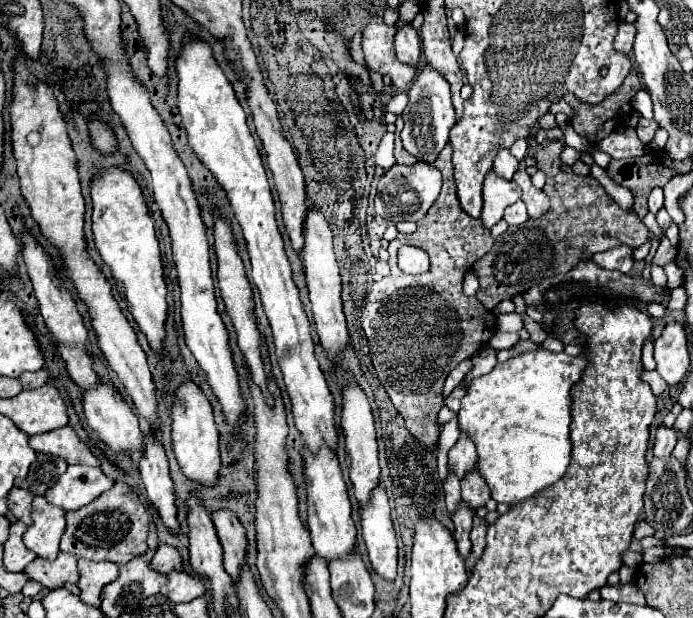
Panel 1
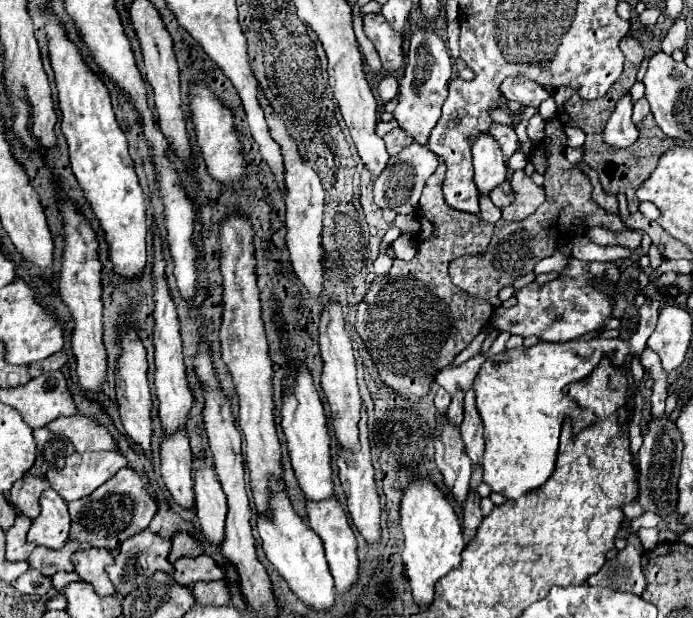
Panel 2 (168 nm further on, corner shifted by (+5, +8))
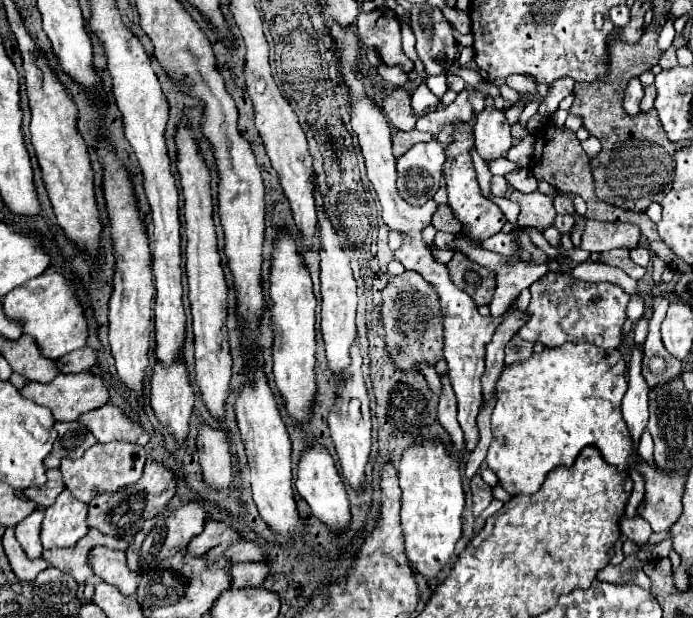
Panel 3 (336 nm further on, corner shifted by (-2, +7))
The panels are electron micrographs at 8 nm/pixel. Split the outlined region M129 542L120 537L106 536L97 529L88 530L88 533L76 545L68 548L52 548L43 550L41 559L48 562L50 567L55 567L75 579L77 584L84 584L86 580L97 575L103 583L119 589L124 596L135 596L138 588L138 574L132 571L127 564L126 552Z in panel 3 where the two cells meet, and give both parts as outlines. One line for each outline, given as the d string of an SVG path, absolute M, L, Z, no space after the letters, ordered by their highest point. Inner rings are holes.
M97 529L88 530L88 533L76 545L68 548L52 548L43 550L41 559L75 579L77 584L84 584L94 575L88 563L88 554L93 547L103 546L113 551L127 551L129 542L120 537L106 536Z
M103 546L93 547L88 554L88 563L94 575L100 577L103 583L118 588L124 596L135 596L138 574L128 567L126 552Z

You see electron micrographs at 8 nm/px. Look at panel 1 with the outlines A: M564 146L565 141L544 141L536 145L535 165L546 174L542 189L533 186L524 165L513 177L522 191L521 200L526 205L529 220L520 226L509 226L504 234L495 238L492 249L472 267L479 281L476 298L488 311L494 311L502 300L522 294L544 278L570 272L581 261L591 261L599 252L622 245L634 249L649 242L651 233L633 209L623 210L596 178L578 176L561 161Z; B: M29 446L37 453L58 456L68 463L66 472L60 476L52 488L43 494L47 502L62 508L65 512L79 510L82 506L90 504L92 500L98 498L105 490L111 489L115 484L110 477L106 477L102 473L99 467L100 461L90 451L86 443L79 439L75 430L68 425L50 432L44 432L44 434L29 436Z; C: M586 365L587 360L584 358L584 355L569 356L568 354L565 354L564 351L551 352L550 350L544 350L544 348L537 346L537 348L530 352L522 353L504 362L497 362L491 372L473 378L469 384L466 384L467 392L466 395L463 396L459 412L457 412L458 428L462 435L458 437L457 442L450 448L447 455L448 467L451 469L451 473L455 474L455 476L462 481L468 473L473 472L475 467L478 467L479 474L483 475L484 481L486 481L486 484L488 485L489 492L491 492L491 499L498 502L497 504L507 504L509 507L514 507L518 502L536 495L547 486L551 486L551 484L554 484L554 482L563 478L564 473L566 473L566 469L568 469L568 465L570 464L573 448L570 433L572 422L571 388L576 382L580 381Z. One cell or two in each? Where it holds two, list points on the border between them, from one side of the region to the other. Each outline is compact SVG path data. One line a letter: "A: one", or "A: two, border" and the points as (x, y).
A: two, border (542, 189), (549, 201), (549, 207), (538, 217), (529, 219)
B: two, border (69, 465), (85, 464), (98, 467)
C: two, border (462, 434), (465, 434), (476, 448), (477, 466)

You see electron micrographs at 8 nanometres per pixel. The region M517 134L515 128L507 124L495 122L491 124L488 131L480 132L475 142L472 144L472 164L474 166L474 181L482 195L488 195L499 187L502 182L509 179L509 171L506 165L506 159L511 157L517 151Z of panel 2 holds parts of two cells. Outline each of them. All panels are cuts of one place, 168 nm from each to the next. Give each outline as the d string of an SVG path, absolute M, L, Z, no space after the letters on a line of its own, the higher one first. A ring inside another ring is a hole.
M495 122L494 124L491 124L488 131L493 135L496 143L499 144L500 151L503 152L505 159L508 159L517 151L518 137L517 134L515 134L515 128L513 128L513 126Z
M489 131L480 132L472 144L474 181L482 195L488 195L509 179L506 159Z

